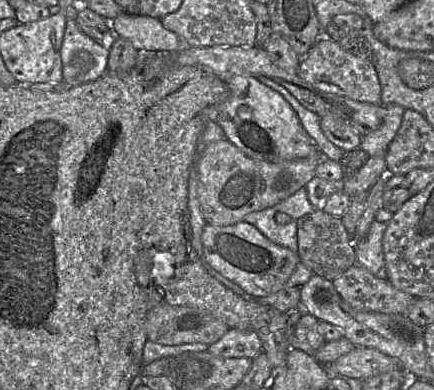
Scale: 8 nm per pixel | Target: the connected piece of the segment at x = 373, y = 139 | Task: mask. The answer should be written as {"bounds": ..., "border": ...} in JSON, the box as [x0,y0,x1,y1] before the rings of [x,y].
{"bounds":[360,104,405,157],"border":[[[385,104],[385,116],[381,125],[362,135],[360,148],[369,157],[385,155],[402,122],[405,108],[398,104]]]}

